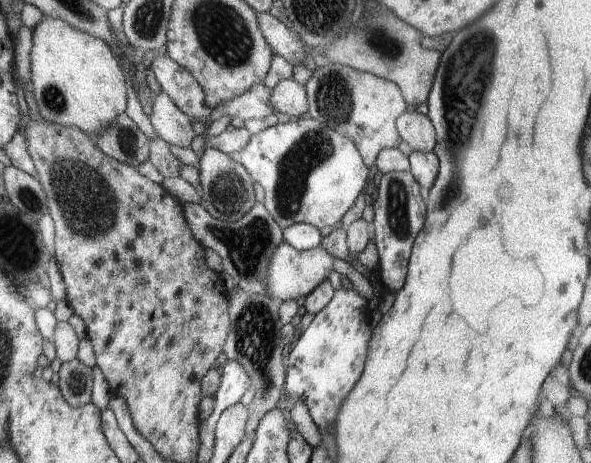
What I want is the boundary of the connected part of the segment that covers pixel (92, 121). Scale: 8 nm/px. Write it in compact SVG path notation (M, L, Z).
M44 16L31 30L30 80L41 119L58 126L76 127L95 139L117 114L125 111L125 75L110 47L100 39L73 29L62 19Z

